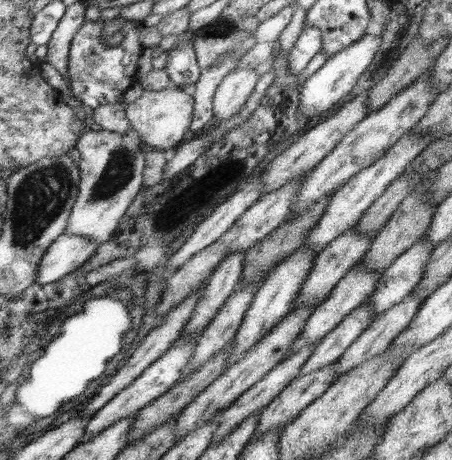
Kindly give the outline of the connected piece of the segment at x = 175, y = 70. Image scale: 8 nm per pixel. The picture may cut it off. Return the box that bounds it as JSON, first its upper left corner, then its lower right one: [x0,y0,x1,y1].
[164,28,203,89]

